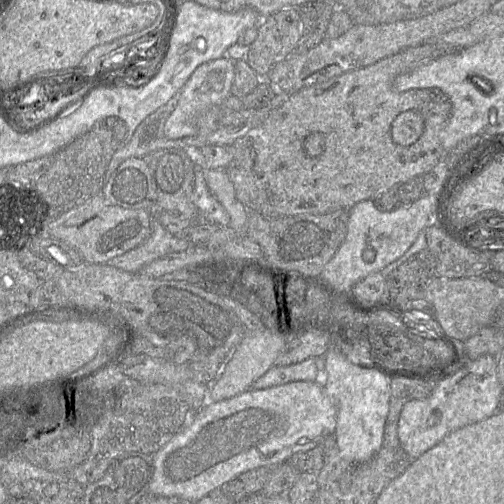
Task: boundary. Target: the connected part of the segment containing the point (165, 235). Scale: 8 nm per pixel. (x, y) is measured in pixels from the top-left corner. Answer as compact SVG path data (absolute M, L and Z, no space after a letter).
M152 214L152 234L141 245L114 257L106 264L128 272L138 272L145 265L170 253L187 250L191 246L185 235L175 235L165 229Z

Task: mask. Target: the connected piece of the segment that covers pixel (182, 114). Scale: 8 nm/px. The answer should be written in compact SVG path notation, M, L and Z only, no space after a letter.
M228 56L205 62L192 73L182 90L176 96L176 108L166 120L164 125L165 137L169 140L193 137L199 128L200 115L213 106L222 106L223 101L231 95L231 87L235 77L235 62Z

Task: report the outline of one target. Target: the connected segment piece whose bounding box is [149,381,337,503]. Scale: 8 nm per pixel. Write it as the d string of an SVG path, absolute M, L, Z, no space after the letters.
M295 381L263 390L251 388L230 399L218 402L208 402L200 411L191 414L188 425L182 428L167 444L152 455L153 474L149 484L149 493L160 497L179 497L192 503L196 503L213 491L219 490L223 485L246 471L264 466L280 466L287 462L290 457L321 445L325 440L333 438L336 425L337 408L327 395L324 387L316 382Z

